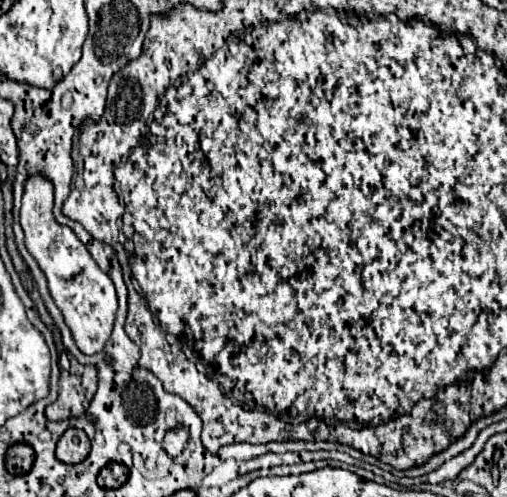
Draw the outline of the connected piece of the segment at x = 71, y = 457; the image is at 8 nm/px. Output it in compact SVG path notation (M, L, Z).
M68 429L58 445L56 445L56 459L66 463L66 465L76 465L82 463L90 453L90 439L84 431L80 429Z

